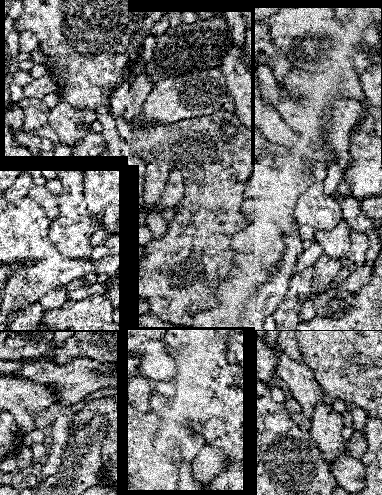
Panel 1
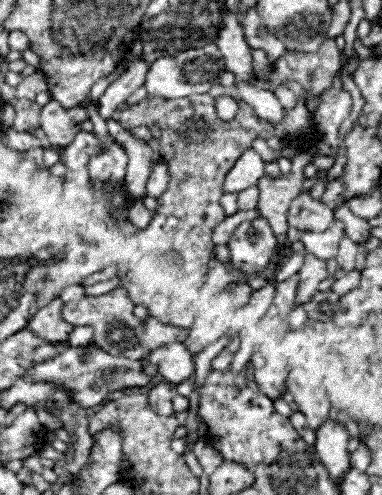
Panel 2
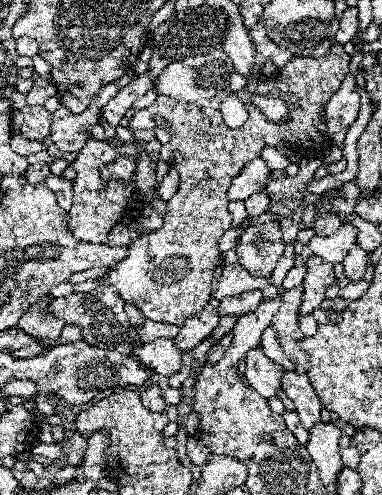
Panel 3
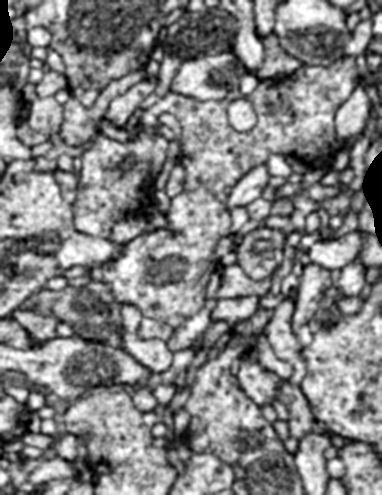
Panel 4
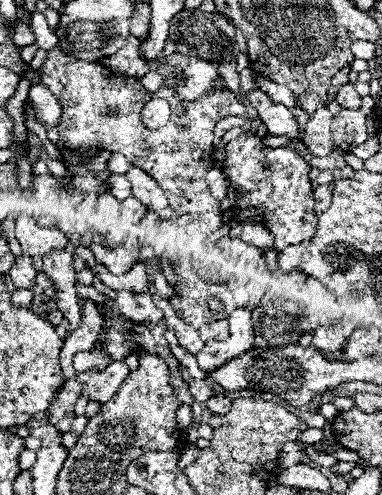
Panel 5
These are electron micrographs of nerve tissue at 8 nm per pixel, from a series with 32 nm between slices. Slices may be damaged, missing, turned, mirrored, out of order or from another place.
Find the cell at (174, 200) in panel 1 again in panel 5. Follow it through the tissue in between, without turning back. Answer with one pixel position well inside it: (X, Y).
(216, 186)

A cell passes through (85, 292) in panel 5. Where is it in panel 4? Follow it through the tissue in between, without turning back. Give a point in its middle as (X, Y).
(268, 301)

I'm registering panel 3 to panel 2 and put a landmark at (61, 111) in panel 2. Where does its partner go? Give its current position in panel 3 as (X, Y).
(70, 116)

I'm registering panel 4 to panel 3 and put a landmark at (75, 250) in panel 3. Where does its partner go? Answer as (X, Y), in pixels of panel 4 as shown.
(75, 243)

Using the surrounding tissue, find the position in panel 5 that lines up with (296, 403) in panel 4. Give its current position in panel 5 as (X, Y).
(69, 394)

